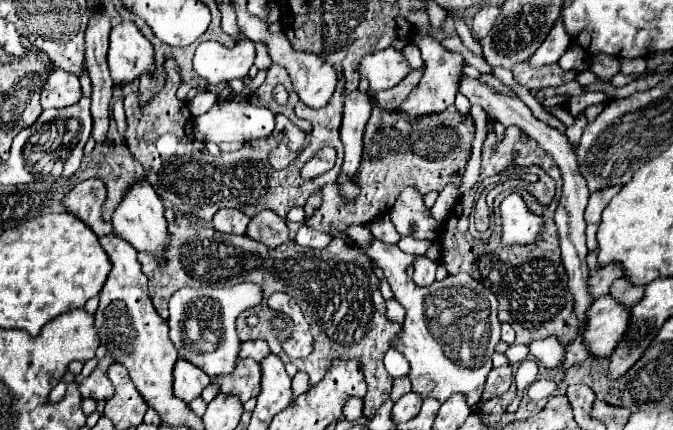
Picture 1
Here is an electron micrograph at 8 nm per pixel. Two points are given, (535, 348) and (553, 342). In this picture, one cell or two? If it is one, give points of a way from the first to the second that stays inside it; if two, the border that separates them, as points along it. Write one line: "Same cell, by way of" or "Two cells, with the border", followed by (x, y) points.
Same cell, by way of (544, 348)

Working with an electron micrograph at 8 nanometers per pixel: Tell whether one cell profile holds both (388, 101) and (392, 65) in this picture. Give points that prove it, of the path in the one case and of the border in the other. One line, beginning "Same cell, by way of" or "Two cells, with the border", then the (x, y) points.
Two cells, with the border (375, 94), (378, 94), (380, 91), (395, 87), (411, 71), (411, 69)

